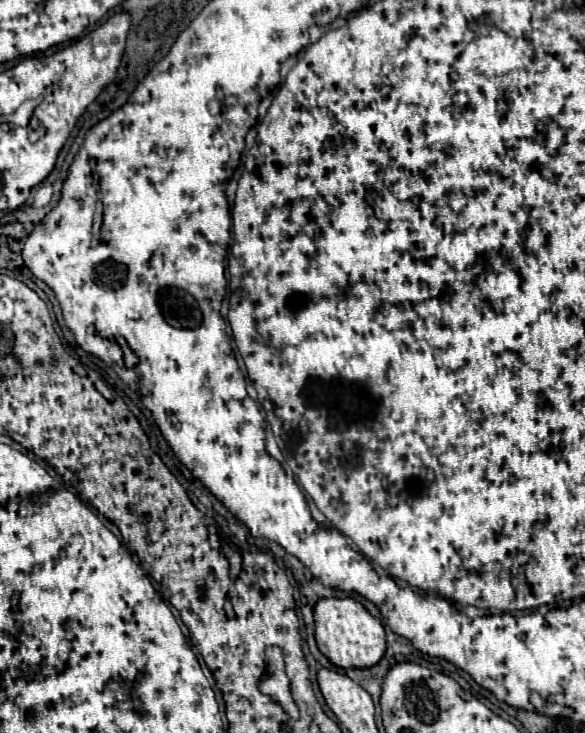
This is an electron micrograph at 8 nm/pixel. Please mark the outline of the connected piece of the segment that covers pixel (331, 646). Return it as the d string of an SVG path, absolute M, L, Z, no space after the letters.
M320 599L314 607L316 643L324 657L342 669L370 669L386 651L386 633L378 619L374 619L362 603L346 599Z

